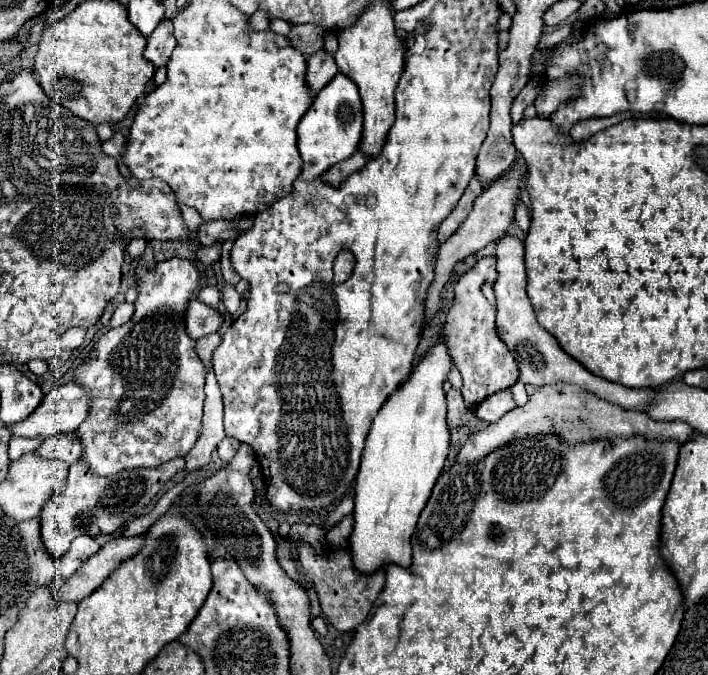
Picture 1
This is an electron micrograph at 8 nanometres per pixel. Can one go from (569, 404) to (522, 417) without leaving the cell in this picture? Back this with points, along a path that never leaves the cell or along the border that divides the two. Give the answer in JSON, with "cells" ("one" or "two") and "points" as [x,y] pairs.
{"cells":"one","points":[[546,409]]}

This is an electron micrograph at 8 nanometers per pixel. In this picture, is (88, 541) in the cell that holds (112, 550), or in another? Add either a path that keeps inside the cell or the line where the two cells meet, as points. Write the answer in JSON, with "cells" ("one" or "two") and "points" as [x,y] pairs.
{"cells":"two","points":[[66,578],[72,577],[72,574],[75,574],[84,565],[84,562],[87,562],[93,555],[96,555],[101,548]]}

